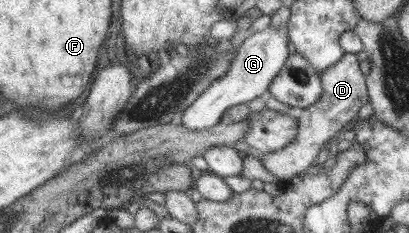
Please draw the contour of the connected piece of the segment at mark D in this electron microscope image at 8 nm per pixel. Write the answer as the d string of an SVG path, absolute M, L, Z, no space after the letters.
M344 53L333 65L318 72L322 92L318 95L316 102L302 109L296 120L297 131L294 138L286 143L282 150L263 154L260 158L260 164L274 178L284 181L298 173L303 173L306 168L316 162L317 154L320 149L324 148L324 145L326 146L330 137L357 120L356 112L358 112L360 106L369 102L365 87L366 76L358 69L358 63L355 54Z

